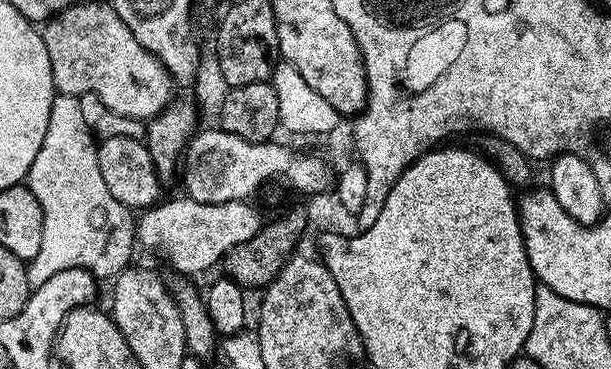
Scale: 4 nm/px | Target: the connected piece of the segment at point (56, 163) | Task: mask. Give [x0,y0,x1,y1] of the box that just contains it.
[28,95,136,285]

